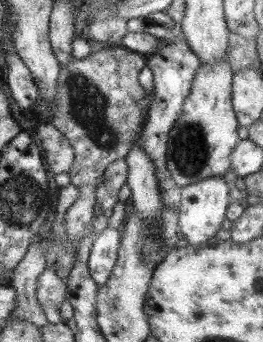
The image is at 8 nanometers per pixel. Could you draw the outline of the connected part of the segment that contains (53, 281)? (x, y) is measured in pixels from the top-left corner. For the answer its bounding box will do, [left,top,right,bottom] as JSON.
[36,269,67,324]

